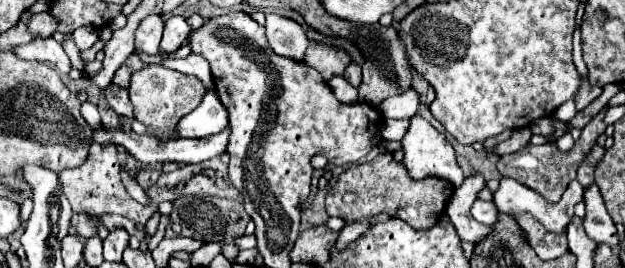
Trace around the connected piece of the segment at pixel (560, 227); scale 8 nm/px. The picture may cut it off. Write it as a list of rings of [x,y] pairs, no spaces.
[[[501,178],[499,190],[493,196],[499,212],[513,214],[513,216],[531,214],[549,232],[567,234],[567,226],[573,216],[573,206],[583,200],[583,186],[577,180],[573,180],[567,186],[563,198],[553,204],[547,202],[541,194],[525,188],[523,184],[511,178]]]

